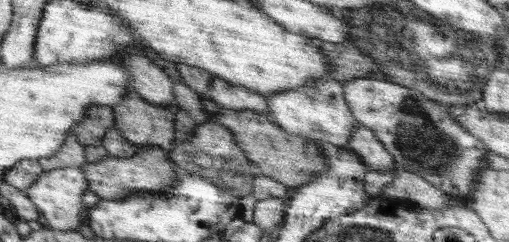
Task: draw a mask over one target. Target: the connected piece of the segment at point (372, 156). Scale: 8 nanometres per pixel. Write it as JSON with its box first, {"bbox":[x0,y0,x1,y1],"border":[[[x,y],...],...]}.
{"bbox":[348,125,395,172],"border":[[[356,125],[348,148],[356,153],[371,171],[395,172],[394,158],[388,153],[384,144],[375,137],[371,129],[364,125]]]}

